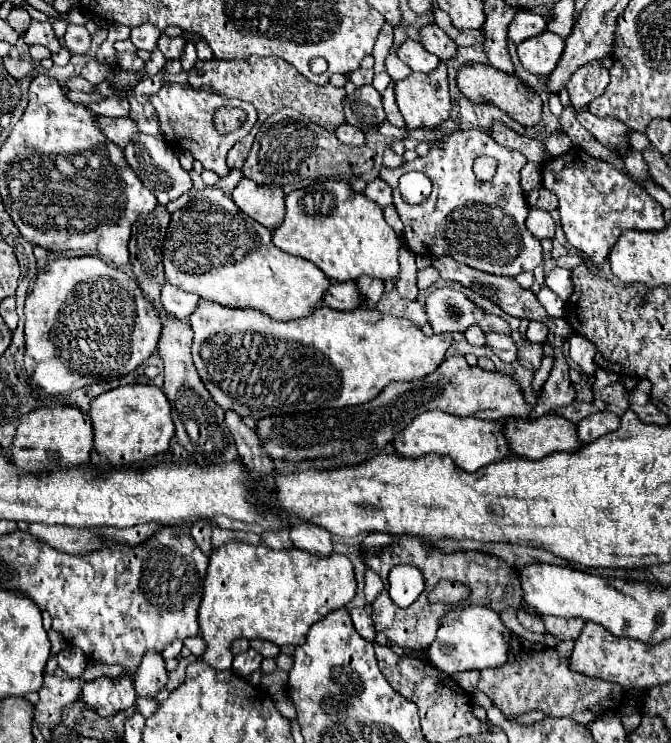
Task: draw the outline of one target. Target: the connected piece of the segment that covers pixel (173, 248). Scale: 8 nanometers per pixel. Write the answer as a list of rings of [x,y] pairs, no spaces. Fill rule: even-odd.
[[[218,188],[192,190],[190,202],[172,214],[166,240],[164,240],[164,272],[172,286],[178,286],[186,292],[194,292],[206,300],[212,300],[224,308],[250,308],[258,310],[274,320],[294,320],[310,316],[320,304],[332,284],[332,280],[314,268],[308,260],[286,256],[280,248],[274,248],[272,234],[268,228],[250,220],[240,208]]]

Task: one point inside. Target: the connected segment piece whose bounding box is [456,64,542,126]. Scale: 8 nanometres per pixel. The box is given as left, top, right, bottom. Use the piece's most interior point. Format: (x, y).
(481, 82)

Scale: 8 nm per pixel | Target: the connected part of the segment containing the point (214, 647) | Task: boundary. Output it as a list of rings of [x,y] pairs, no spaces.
[[[228,542],[210,554],[204,594],[198,612],[200,634],[208,648],[202,660],[214,670],[230,670],[230,644],[238,638],[260,638],[272,644],[300,646],[310,626],[356,596],[352,562],[344,554],[318,556],[306,550],[272,550]]]

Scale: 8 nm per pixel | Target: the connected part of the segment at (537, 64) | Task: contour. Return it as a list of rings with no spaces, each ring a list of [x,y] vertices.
[[[544,30],[542,34],[528,38],[518,46],[518,56],[522,66],[532,74],[548,76],[558,66],[558,60],[564,52],[564,38]]]

